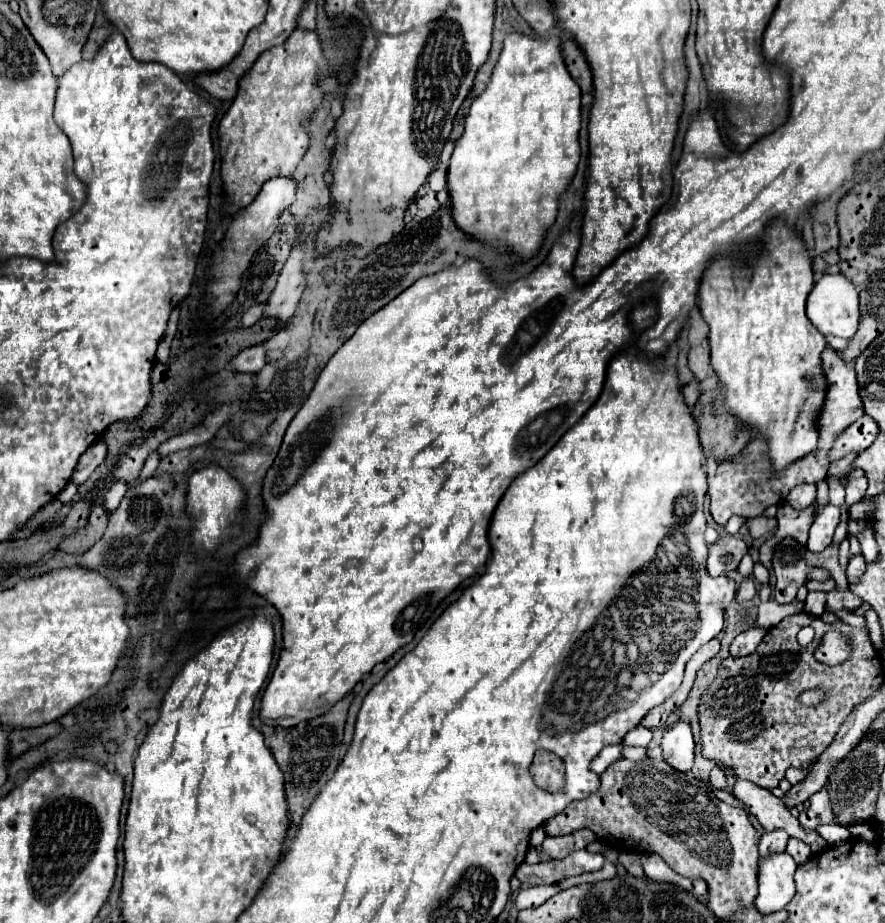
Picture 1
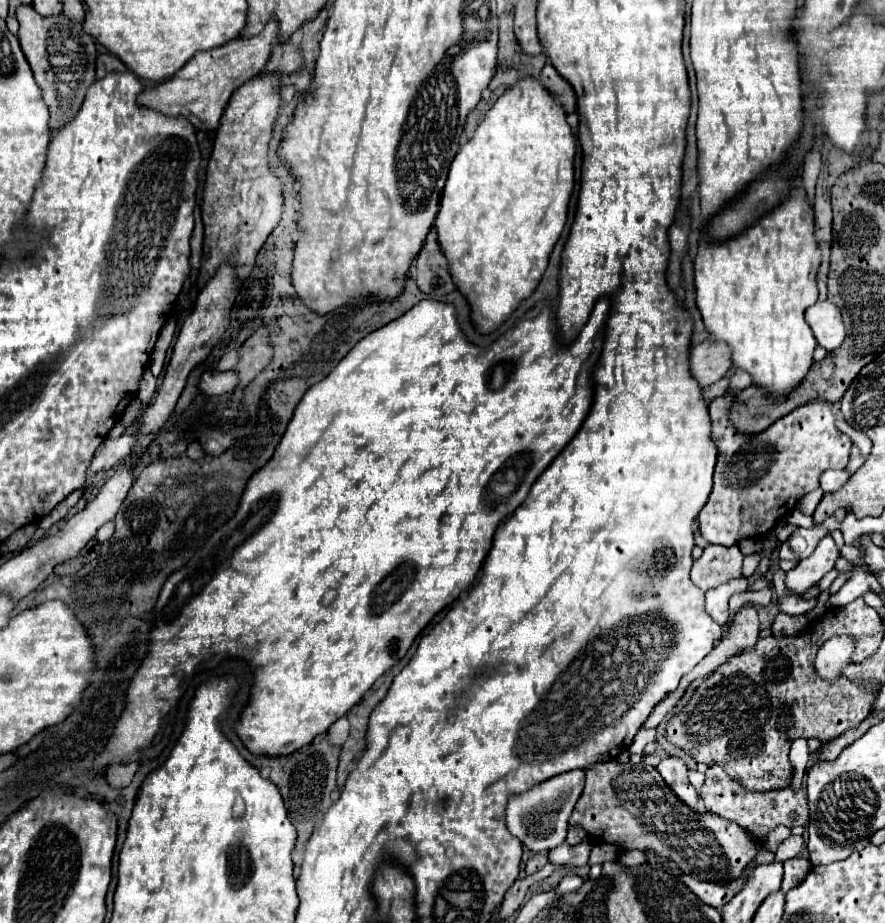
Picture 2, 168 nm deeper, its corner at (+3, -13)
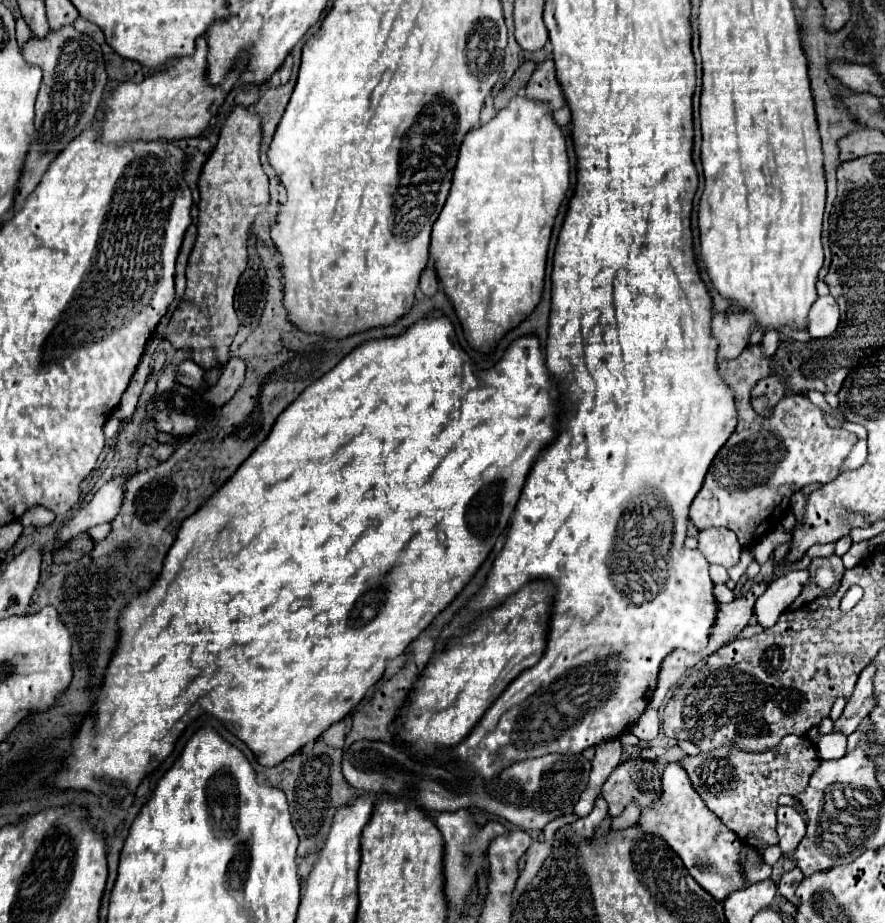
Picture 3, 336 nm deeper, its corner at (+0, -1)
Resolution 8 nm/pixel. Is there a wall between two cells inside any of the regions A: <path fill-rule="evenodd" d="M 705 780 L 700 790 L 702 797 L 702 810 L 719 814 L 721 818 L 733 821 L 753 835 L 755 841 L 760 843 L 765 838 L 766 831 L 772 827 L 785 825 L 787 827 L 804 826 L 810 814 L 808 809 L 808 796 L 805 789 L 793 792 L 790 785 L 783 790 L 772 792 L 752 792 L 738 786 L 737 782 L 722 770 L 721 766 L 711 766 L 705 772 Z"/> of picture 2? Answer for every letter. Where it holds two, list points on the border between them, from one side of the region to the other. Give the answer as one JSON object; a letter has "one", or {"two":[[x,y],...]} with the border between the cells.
{"A":"one"}

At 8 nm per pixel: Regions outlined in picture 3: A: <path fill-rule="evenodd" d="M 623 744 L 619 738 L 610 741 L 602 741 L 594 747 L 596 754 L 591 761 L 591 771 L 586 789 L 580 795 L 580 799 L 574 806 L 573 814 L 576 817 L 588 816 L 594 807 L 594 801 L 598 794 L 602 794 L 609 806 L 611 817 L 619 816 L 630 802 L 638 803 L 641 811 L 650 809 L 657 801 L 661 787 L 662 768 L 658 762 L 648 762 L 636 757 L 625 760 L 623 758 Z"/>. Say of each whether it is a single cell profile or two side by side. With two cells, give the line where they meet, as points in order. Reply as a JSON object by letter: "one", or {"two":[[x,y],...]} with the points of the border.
{"A":{"two":[[624,759],[607,776],[601,785],[601,792]]}}

